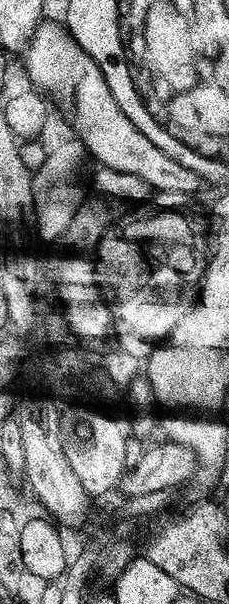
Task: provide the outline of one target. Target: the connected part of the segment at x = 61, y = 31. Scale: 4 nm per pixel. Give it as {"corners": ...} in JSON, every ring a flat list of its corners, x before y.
{"corners":[[41,21,21,57,27,78,31,81,28,83,48,99,56,98,71,113,74,137,94,161,95,158,99,161,102,169,129,172,145,180,152,191,159,193,160,190,163,196,195,194,204,189,205,183,197,172,189,172,189,168,165,156,157,144,149,144,149,139,133,128,133,120,129,120,129,116,121,112,121,104,113,100,113,92,109,92,109,84,105,84,101,68,97,68,93,56,89,56,85,48,73,40,64,23]]}

